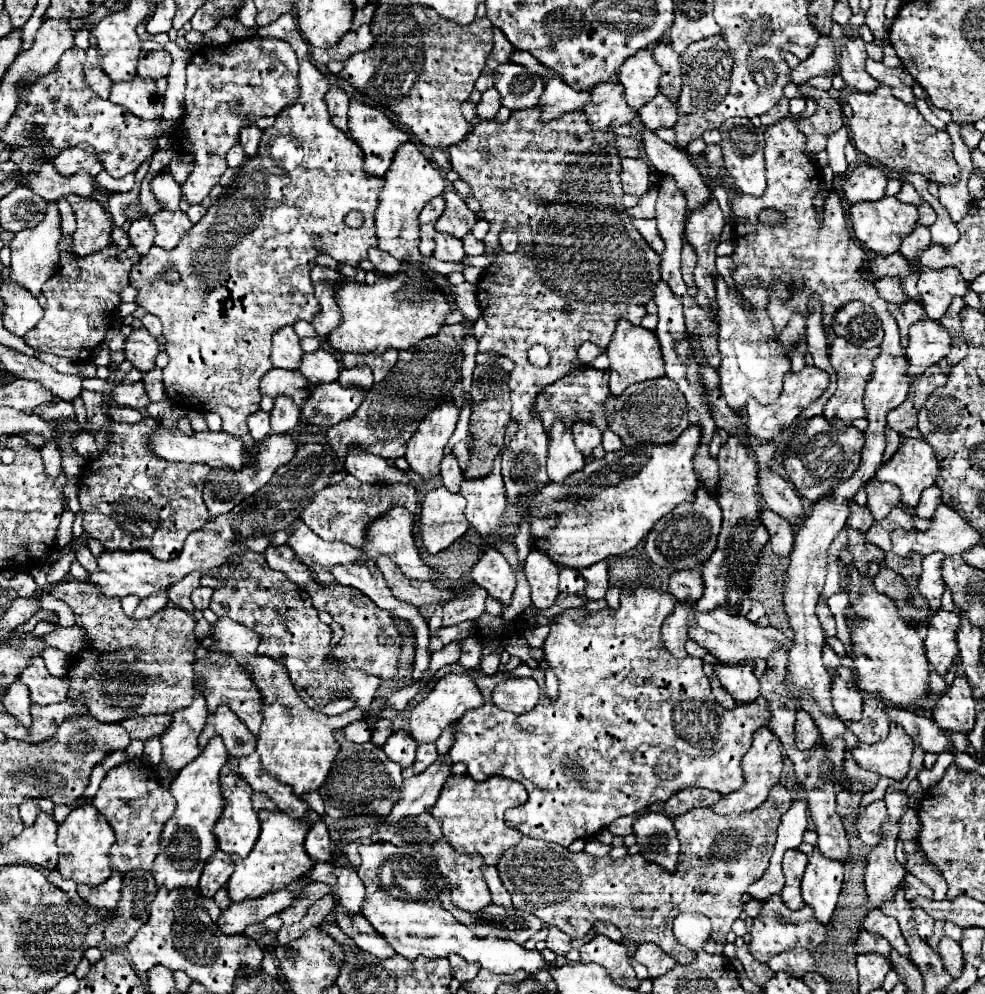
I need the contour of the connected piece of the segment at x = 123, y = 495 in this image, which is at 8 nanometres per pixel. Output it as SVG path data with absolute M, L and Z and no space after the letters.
M144 418L142 422L138 424L122 424L122 422L112 422L110 426L110 446L106 452L102 452L98 458L90 458L84 468L82 468L82 474L80 474L80 506L82 506L82 514L84 514L84 532L90 536L90 538L96 538L106 550L114 552L114 550L146 550L150 552L152 556L156 556L158 560L172 560L180 554L180 548L184 546L184 540L188 538L190 532L194 532L196 528L202 528L208 520L210 520L210 514L208 514L208 508L202 500L202 488L204 488L204 482L206 482L206 476L210 472L210 468L206 464L182 464L182 462L168 462L164 458L158 458L150 446L148 446L148 438L150 434L158 428L160 424L154 420L154 418Z

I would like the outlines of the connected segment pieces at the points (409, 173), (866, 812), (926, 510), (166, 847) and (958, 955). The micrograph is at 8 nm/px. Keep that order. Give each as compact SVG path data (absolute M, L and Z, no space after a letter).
M406 142L398 148L396 158L392 160L390 170L384 176L384 188L380 192L380 206L376 208L376 236L378 236L378 248L382 252L388 252L390 256L396 256L396 260L404 260L410 264L424 264L428 270L448 276L450 272L464 270L464 264L452 264L452 262L440 262L426 258L418 252L418 214L422 212L424 204L432 200L434 196L440 196L446 190L446 180L442 178L440 170L436 170L412 142Z
M876 800L876 802L868 804L866 808L862 808L858 812L858 818L856 818L858 838L868 846L876 846L880 842L878 828L882 826L884 820L886 820L886 804L884 804L884 800Z
M930 486L922 492L920 496L920 504L914 508L916 510L916 516L918 518L932 518L936 506L942 504L942 498L940 498L940 488L938 486Z
M212 738L202 754L192 760L170 784L170 792L176 800L176 812L172 820L166 822L164 832L160 836L160 852L154 860L150 874L154 876L156 886L176 888L176 890L198 890L198 880L204 864L218 850L212 828L222 814L224 796L220 786L220 770L228 760L228 750L220 738Z
M942 938L940 940L940 958L944 964L944 970L952 976L958 978L962 974L962 948L958 942L950 940L950 938Z

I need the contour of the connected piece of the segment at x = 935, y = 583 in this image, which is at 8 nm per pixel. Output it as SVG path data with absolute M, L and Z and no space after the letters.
M930 554L930 556L922 558L922 576L920 576L918 590L932 610L940 608L940 600L944 594L944 580L940 576L942 558L944 556L940 556L940 554Z

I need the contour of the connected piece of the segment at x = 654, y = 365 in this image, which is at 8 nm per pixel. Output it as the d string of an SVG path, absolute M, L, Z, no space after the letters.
M620 320L612 336L612 342L608 344L606 354L610 358L610 394L612 396L620 396L630 384L664 376L664 360L662 360L656 334L642 326L632 326L630 322Z

